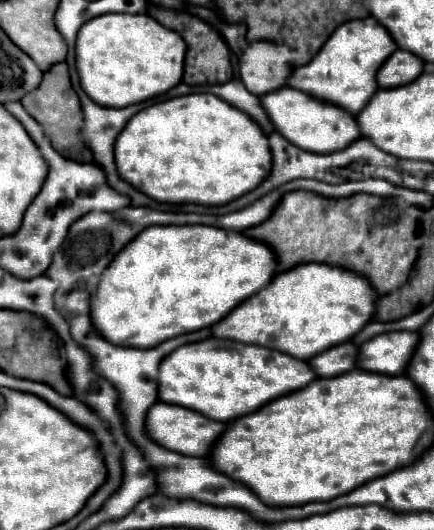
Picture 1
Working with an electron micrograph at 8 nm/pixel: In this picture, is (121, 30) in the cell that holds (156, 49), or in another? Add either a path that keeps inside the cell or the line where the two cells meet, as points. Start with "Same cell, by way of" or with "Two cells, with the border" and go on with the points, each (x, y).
Same cell, by way of (139, 37)

